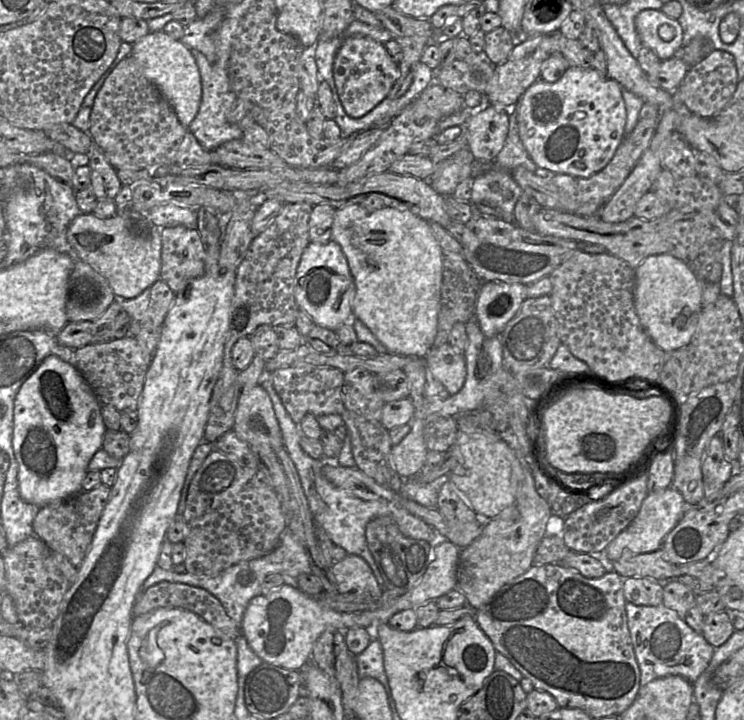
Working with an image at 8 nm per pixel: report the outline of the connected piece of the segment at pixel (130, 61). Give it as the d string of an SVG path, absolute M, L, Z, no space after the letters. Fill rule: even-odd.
M132 55L116 66L98 91L88 131L116 170L175 164L175 155L187 132L188 128L179 122L157 87L145 78Z

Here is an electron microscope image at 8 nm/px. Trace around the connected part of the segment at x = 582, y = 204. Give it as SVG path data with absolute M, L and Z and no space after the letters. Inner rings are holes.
M628 136L624 138L618 147L614 157L601 171L588 178L575 177L569 174L554 174L550 177L551 181L572 199L577 201L576 212L568 212L580 216L596 215L603 205L612 195L622 186L628 178L638 161L632 158L632 144L628 141Z

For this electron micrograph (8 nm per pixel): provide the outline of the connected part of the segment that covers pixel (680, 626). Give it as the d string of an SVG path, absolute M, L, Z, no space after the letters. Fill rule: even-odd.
M626 600L625 611L628 628L633 643L637 662L640 667L640 686L645 686L654 679L679 675L691 684L708 667L715 648L692 629L676 611L665 607L635 605Z

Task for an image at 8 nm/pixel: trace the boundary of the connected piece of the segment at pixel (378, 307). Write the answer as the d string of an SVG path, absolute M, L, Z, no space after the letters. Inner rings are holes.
M352 204L336 210L331 238L345 254L355 282L354 317L371 330L388 352L424 358L437 333L443 271L443 252L429 222L409 210L384 206L369 212L361 204Z

